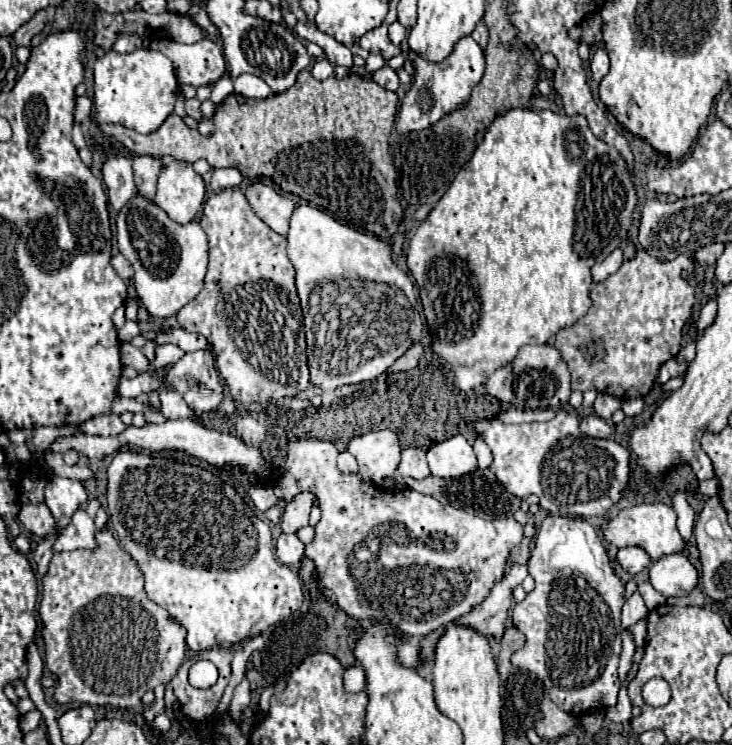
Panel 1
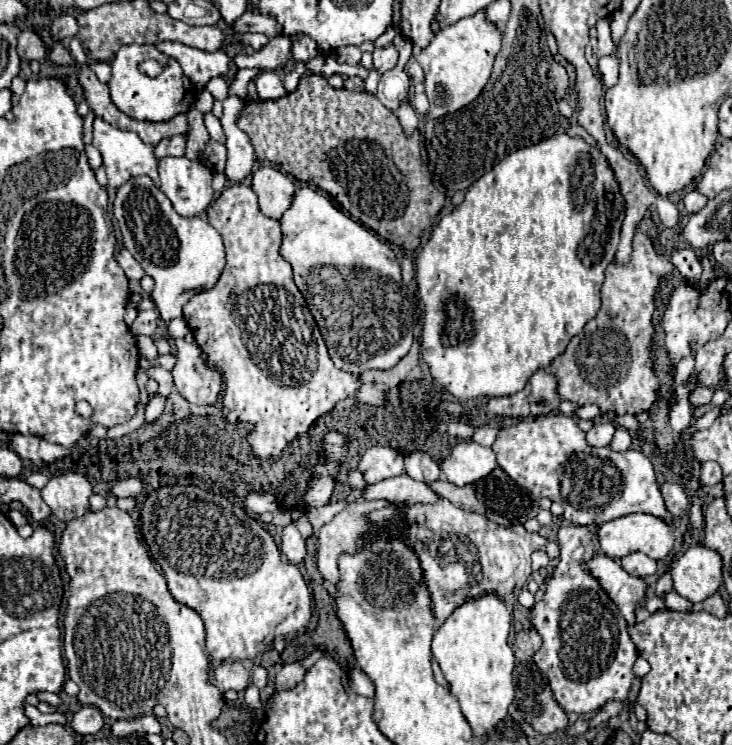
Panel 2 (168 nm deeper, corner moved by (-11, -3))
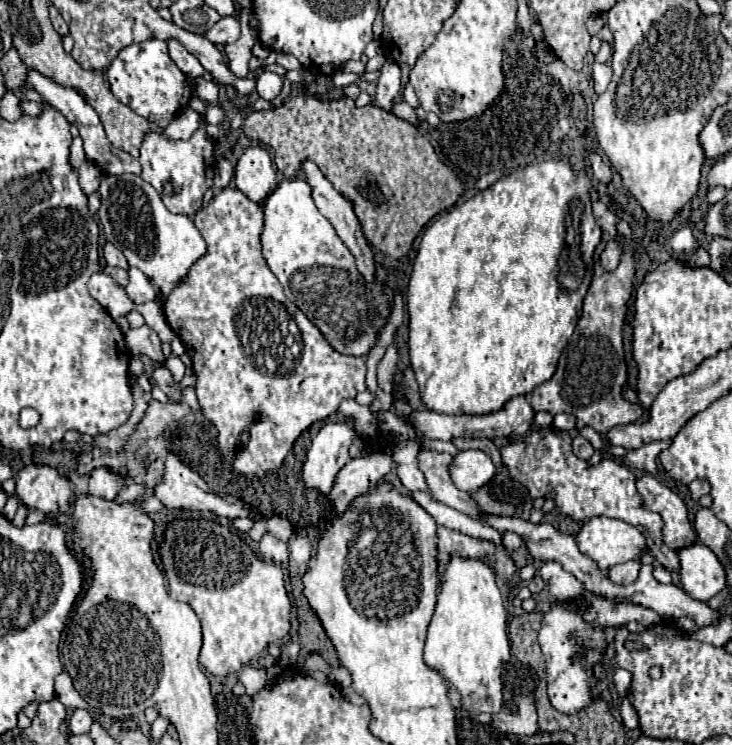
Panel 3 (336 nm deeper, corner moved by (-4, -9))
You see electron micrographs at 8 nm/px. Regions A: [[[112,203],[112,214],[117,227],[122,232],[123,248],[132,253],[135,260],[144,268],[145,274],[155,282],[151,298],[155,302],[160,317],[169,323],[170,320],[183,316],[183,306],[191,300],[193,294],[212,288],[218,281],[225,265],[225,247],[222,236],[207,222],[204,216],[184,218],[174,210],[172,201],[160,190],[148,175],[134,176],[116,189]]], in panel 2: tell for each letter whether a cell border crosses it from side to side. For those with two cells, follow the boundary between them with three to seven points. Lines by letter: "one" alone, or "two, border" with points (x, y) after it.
A: one

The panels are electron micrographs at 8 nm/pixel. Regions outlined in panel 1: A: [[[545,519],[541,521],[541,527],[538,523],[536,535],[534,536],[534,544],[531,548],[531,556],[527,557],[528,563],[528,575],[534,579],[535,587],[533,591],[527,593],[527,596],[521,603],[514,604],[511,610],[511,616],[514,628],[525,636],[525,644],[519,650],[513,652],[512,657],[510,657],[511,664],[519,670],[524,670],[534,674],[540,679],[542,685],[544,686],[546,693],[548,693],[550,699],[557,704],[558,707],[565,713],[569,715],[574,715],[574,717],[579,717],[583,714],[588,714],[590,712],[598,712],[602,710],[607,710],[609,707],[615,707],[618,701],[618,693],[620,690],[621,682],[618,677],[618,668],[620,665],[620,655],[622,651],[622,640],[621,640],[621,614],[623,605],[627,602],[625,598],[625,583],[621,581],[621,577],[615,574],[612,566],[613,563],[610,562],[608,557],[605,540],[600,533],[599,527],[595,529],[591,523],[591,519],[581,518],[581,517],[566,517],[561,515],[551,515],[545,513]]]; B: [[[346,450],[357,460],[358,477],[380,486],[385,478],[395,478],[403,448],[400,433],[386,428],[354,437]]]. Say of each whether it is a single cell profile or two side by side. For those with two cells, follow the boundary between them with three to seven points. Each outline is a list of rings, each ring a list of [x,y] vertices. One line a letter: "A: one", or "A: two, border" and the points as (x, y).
A: one
B: one

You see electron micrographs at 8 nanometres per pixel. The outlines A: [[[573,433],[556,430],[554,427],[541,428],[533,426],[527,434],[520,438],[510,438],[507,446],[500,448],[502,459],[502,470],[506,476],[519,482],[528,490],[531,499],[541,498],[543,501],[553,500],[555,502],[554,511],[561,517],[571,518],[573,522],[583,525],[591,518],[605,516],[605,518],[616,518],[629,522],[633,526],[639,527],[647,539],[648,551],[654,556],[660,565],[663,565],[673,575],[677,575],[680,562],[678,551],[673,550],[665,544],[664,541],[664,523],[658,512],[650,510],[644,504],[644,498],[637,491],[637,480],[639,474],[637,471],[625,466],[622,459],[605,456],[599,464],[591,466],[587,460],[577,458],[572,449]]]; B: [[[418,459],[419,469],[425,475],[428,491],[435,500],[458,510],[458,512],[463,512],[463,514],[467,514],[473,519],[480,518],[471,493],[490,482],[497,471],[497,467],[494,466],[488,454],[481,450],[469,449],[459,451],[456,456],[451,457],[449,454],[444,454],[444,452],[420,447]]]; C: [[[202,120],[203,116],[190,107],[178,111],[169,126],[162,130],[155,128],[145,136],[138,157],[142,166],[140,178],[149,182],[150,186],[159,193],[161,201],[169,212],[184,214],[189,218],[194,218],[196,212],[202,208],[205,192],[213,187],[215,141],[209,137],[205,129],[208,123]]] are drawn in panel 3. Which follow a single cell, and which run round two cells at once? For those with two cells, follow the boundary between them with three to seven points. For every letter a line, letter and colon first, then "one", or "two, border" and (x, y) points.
A: one
B: two, border (453, 457), (448, 466), (450, 480), (458, 489), (470, 493)
C: two, border (202, 121), (197, 126), (197, 129), (184, 140), (171, 141), (161, 130)

